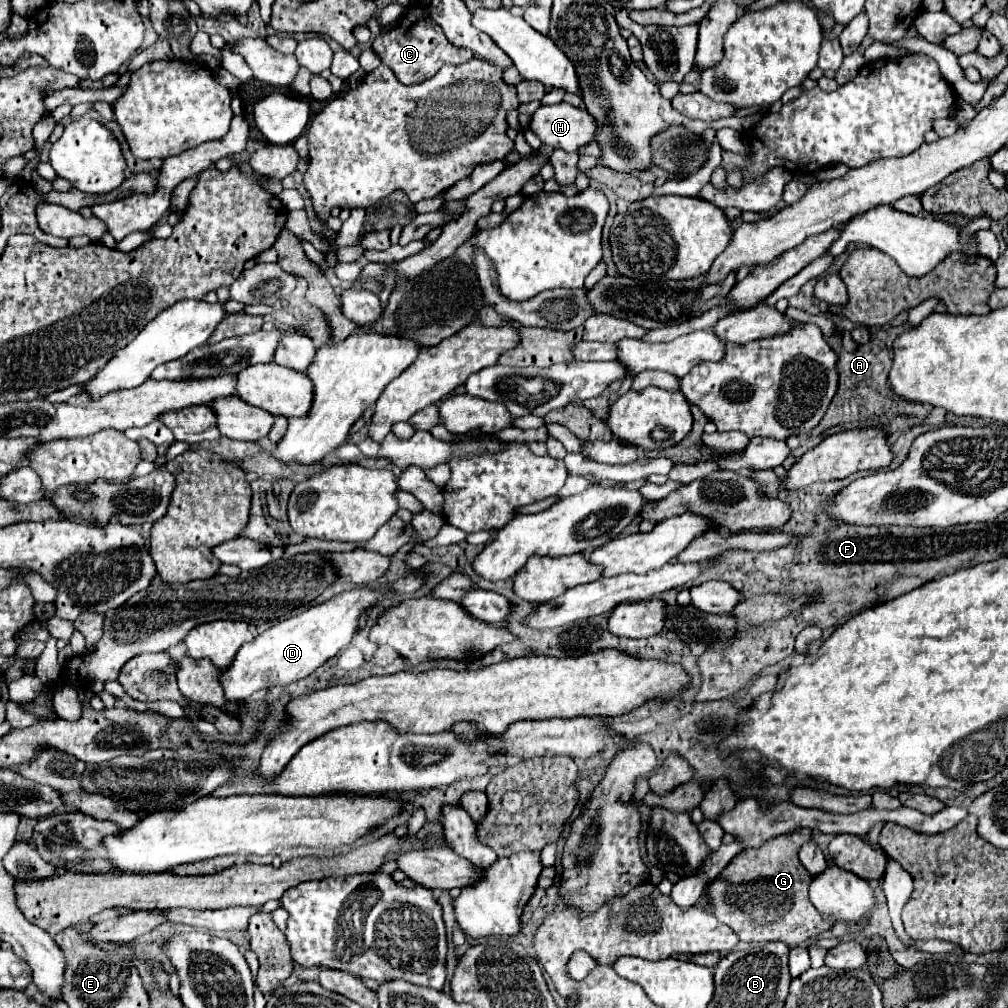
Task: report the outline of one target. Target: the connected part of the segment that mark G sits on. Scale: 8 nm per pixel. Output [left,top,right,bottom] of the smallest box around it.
[710,828,834,948]

